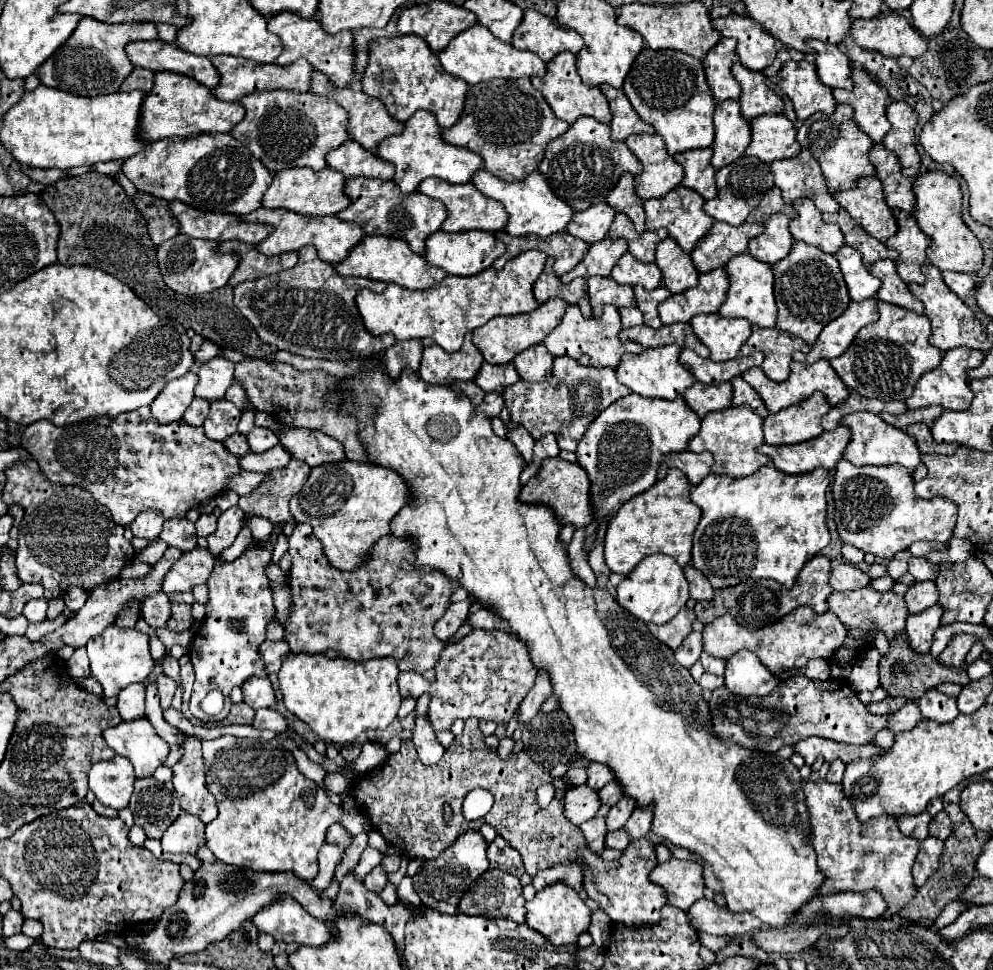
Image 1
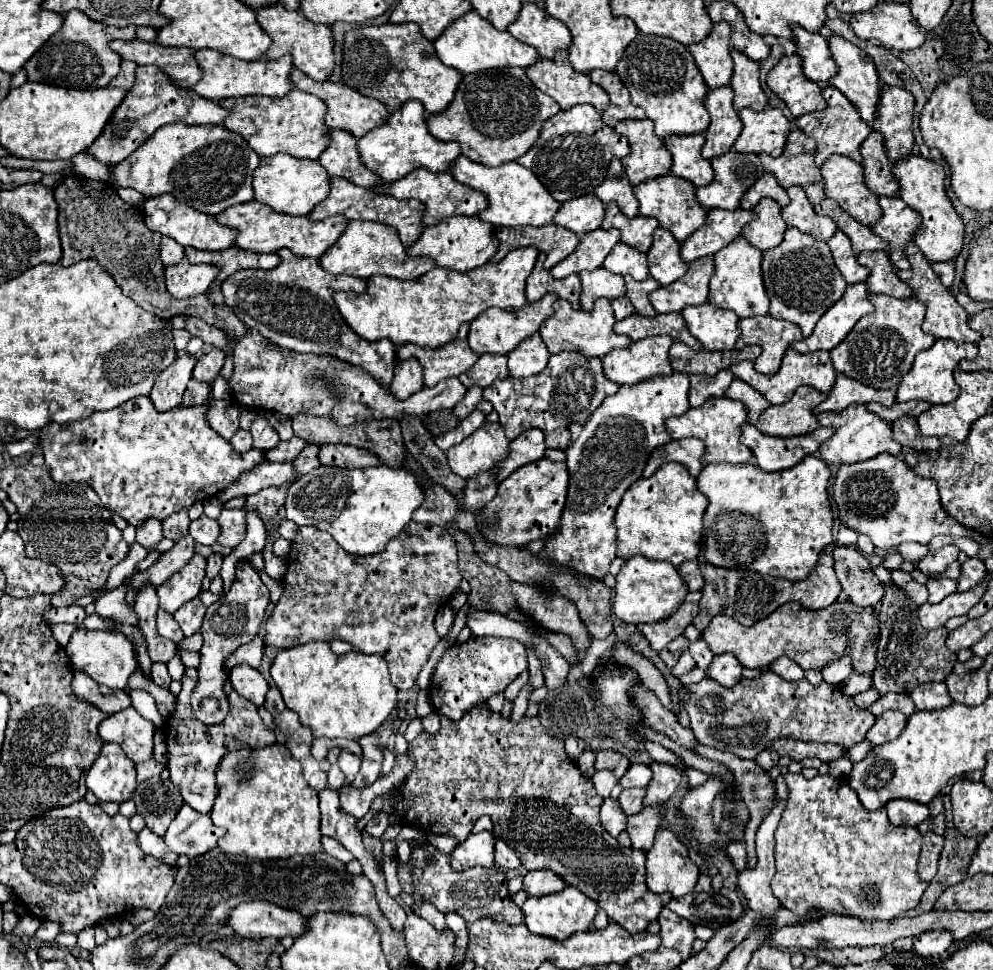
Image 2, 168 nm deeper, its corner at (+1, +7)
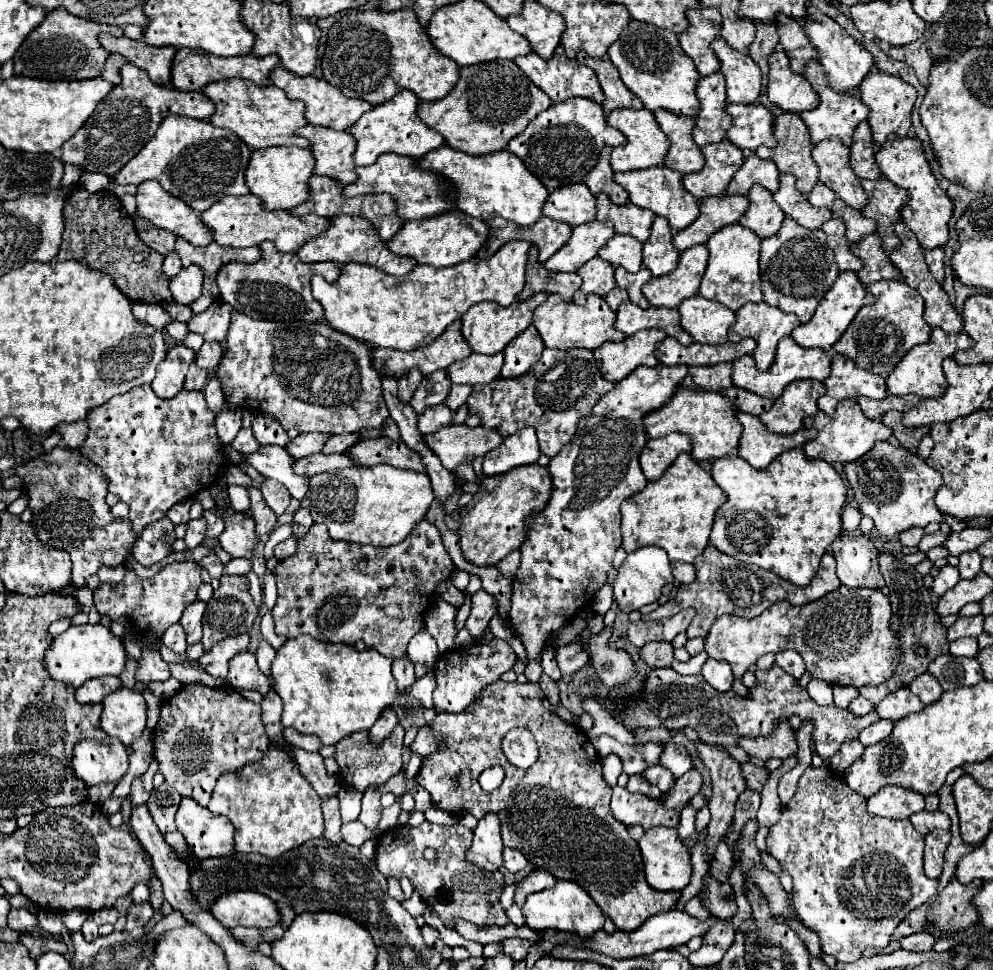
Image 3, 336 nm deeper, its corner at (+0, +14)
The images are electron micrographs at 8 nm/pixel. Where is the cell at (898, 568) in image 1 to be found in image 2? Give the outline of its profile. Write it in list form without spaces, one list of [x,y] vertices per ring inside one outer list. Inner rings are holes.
[[[902,543],[902,547],[898,547],[898,551],[902,553],[902,557],[904,557],[906,561],[916,561],[916,559],[922,559],[924,555],[928,555],[928,545]]]

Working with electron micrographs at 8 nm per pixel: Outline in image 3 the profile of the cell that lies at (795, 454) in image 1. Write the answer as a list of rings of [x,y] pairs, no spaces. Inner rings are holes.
[[[737,412],[735,418],[743,426],[743,434],[739,442],[739,456],[757,470],[765,470],[781,452],[799,448],[807,440],[813,440],[817,436],[815,428],[803,428],[787,436],[775,434],[775,432],[769,432],[757,416],[747,416],[743,412]]]

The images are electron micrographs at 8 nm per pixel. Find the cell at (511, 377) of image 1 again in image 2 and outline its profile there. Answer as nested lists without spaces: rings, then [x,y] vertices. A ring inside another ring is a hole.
[[[480,355],[480,359],[470,367],[470,371],[462,373],[458,379],[462,381],[464,387],[488,387],[496,379],[506,379],[508,377],[508,367],[506,367],[506,357],[504,355]]]

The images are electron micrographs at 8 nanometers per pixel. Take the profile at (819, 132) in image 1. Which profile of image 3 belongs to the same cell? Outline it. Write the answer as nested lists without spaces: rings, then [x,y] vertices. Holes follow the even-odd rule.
[[[815,60],[807,64],[803,76],[811,82],[811,86],[819,92],[819,98],[821,98],[821,104],[819,104],[815,110],[801,114],[803,122],[805,122],[805,124],[809,126],[809,130],[811,130],[811,140],[813,140],[813,144],[819,144],[819,142],[825,140],[825,138],[839,138],[845,146],[851,146],[851,136],[853,136],[857,124],[859,124],[861,120],[867,120],[869,108],[867,108],[859,98],[853,98],[853,96],[849,96],[849,94],[837,94],[837,92],[833,92],[831,86],[827,84],[827,74],[823,72],[823,66],[821,66],[819,62],[815,62]]]

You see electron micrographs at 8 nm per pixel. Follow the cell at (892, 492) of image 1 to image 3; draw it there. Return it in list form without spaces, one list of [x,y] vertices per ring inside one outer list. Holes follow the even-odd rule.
[[[889,442],[875,444],[859,460],[845,464],[843,472],[853,490],[853,504],[861,510],[863,516],[873,518],[881,536],[893,538],[915,526],[927,528],[929,524],[945,522],[939,508],[935,508],[935,494],[943,484],[941,474],[927,466],[923,458],[901,446],[893,446]]]

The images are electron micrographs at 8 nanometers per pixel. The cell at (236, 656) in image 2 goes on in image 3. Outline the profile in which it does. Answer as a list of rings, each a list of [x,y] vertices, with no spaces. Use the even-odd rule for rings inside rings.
[[[239,634],[239,636],[233,636],[233,638],[225,638],[211,652],[203,654],[199,658],[199,664],[213,678],[225,678],[227,672],[229,672],[227,670],[229,668],[229,660],[235,654],[247,650],[247,646],[249,646],[249,634]]]

